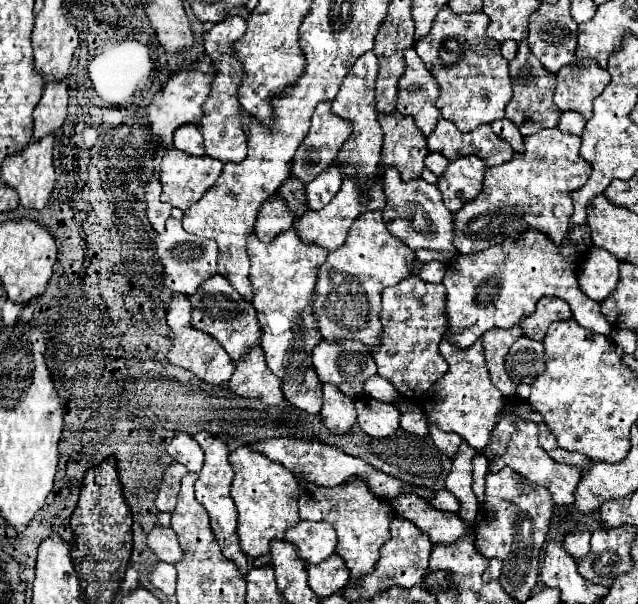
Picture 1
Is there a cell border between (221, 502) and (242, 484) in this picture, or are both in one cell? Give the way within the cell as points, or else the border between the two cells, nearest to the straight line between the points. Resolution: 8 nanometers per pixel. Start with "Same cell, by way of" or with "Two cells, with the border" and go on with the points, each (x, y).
Two cells, with the border (231, 450), (228, 459), (230, 467), (234, 472), (234, 478), (230, 493), (236, 506), (236, 531), (239, 546), (243, 554), (248, 558)

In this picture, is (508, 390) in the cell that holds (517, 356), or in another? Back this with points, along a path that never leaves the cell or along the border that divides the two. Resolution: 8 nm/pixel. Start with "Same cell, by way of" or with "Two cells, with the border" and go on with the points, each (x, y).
Two cells, with the border (516, 385), (511, 380), (511, 378), (509, 378), (509, 375), (505, 370), (505, 356), (507, 355), (509, 348), (515, 343), (515, 340), (524, 335)

